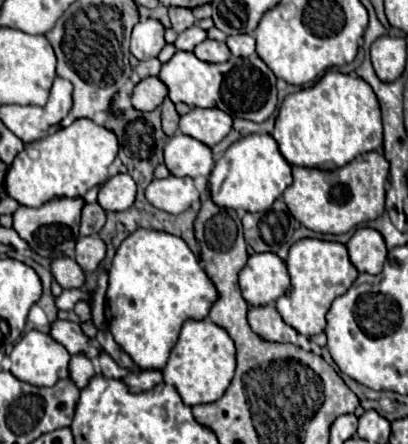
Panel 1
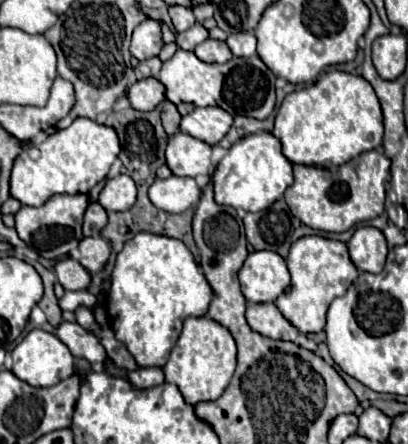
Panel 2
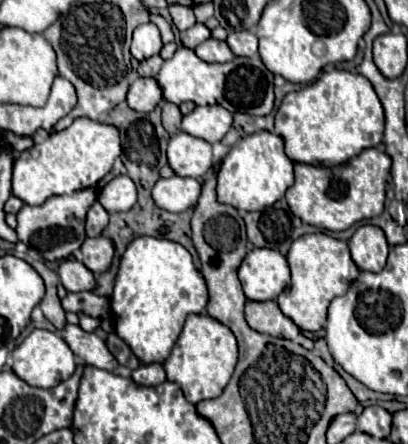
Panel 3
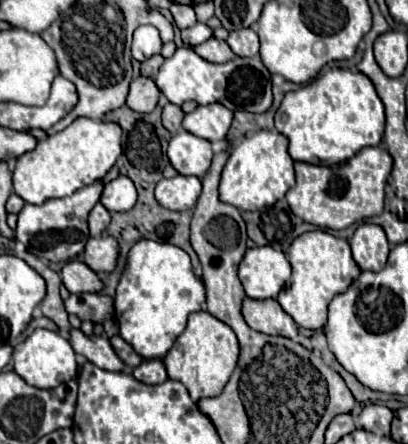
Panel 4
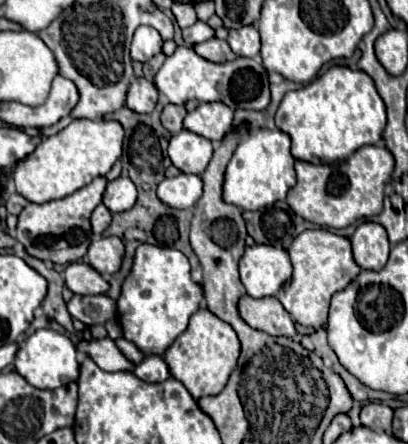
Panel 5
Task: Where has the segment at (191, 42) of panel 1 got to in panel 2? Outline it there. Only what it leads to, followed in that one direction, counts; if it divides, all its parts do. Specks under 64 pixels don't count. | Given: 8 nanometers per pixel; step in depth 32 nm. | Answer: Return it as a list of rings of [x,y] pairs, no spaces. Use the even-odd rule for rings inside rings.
[[[194,24],[192,28],[184,30],[178,34],[176,38],[176,46],[182,48],[182,50],[194,50],[200,42],[204,42],[208,38],[208,30],[202,26],[202,24]]]

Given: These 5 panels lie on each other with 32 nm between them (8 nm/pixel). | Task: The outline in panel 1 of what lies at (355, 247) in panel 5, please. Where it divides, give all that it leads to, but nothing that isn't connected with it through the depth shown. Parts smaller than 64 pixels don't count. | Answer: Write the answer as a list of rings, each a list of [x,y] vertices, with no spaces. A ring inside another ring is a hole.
[[[358,228],[346,244],[350,262],[358,272],[380,274],[382,264],[386,260],[386,244],[380,232],[372,228]]]

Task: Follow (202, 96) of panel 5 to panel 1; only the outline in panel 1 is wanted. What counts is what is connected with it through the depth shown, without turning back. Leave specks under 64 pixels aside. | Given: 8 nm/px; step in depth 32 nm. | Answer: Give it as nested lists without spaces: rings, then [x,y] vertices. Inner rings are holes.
[[[176,52],[172,56],[172,60],[162,66],[162,72],[158,78],[168,86],[168,98],[174,104],[184,102],[188,106],[218,108],[222,112],[228,112],[232,118],[244,118],[250,122],[264,122],[276,110],[276,76],[270,72],[270,68],[258,56],[250,56],[250,58],[232,56],[224,64],[208,64],[208,62],[198,60],[192,52]]]

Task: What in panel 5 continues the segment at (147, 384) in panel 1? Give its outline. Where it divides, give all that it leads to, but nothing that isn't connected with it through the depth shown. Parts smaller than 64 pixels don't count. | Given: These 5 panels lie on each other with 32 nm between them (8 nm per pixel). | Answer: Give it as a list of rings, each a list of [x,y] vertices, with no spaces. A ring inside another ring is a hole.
[[[146,356],[136,368],[134,374],[144,382],[164,382],[170,378],[168,366],[162,356]]]

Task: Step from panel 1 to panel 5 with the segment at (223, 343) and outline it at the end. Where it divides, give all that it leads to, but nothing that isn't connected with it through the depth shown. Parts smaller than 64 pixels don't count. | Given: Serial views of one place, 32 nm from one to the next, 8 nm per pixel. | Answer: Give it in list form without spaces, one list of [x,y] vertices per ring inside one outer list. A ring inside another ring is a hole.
[[[198,310],[190,316],[188,328],[166,350],[164,362],[168,364],[170,376],[180,380],[194,400],[200,400],[202,396],[216,396],[222,392],[232,370],[236,368],[238,354],[240,342],[234,328],[214,316],[210,310]]]

